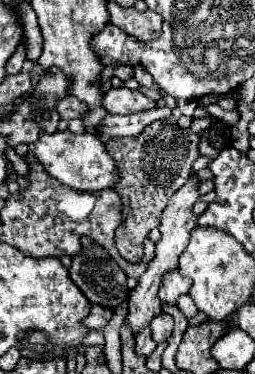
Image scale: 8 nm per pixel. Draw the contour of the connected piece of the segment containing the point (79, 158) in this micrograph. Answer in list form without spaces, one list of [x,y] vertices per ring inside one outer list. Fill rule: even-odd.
[[[66,130],[66,132],[54,132],[50,136],[40,136],[36,142],[30,144],[30,152],[38,156],[38,160],[42,160],[42,166],[52,178],[80,192],[98,192],[114,188],[120,178],[114,160],[108,156],[104,148],[104,142],[90,132],[72,134],[70,130]]]

